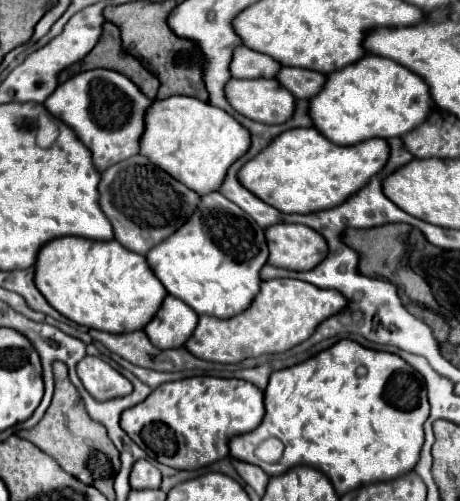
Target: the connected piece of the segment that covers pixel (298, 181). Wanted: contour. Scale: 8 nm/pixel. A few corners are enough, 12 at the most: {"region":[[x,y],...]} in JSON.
{"region":[[280,134],[238,172],[284,214],[336,208],[390,158],[382,138],[336,146]]}

